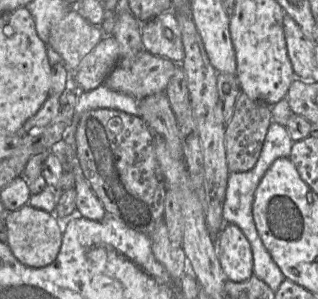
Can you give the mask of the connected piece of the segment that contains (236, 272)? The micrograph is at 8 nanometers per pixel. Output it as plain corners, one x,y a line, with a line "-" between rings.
224,225
217,239
217,252
227,280
244,282
254,275
250,242
237,225

